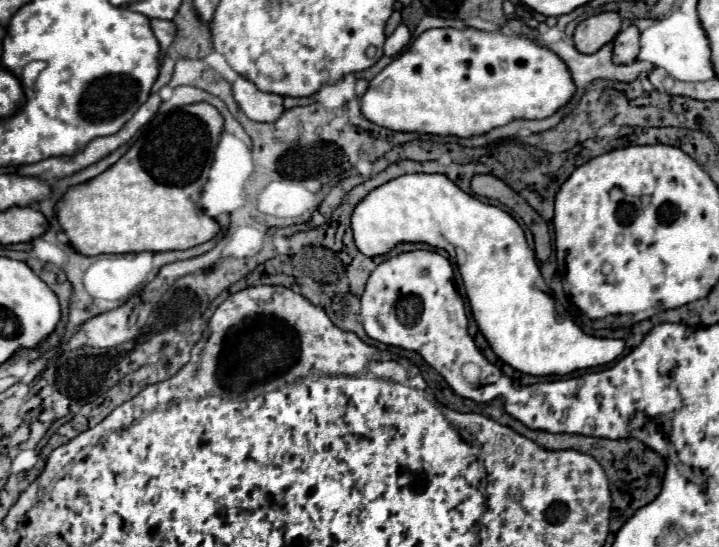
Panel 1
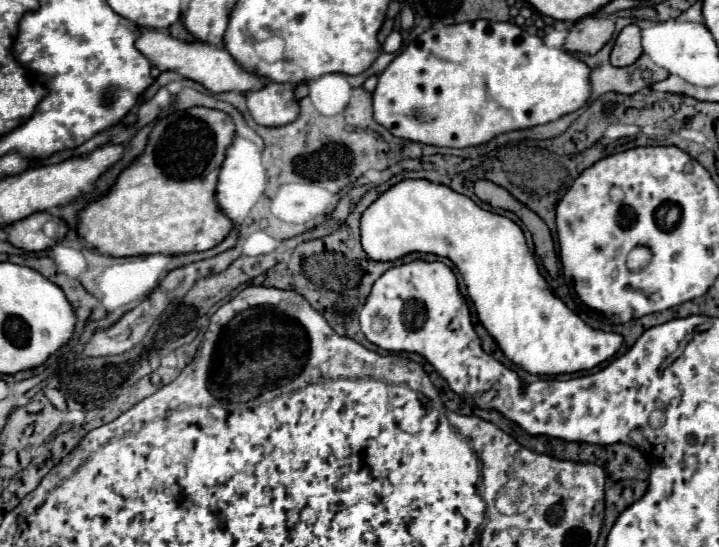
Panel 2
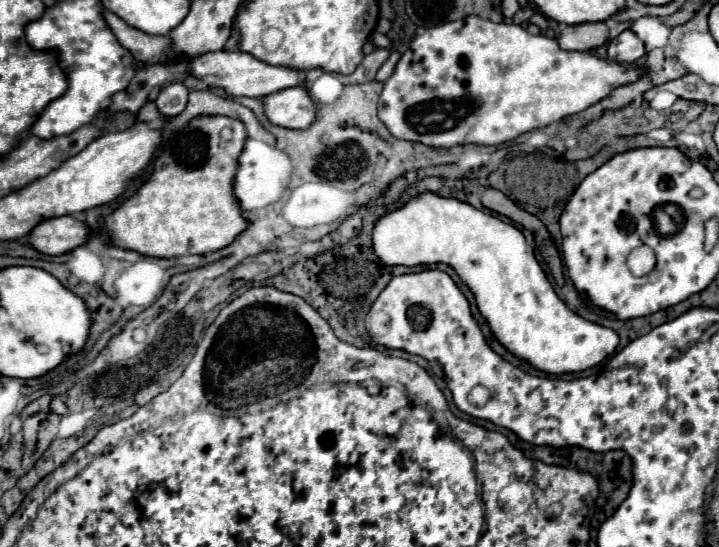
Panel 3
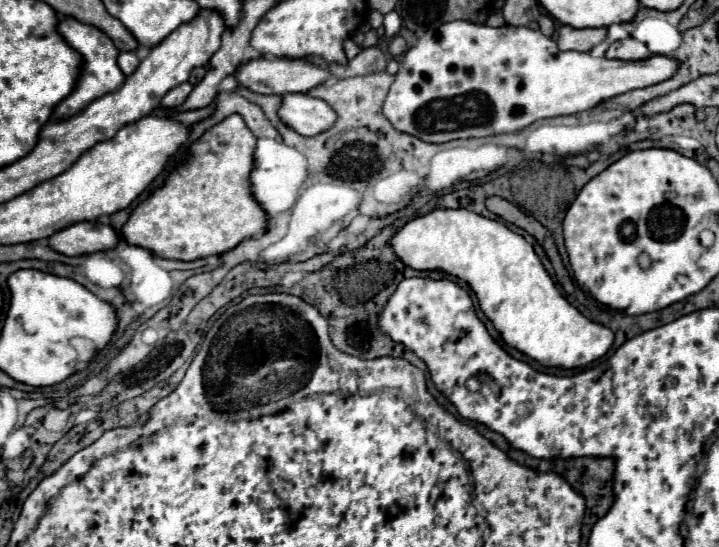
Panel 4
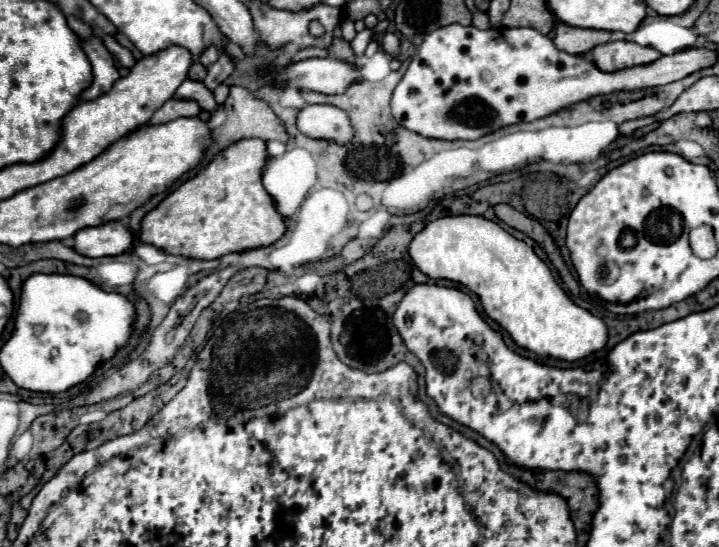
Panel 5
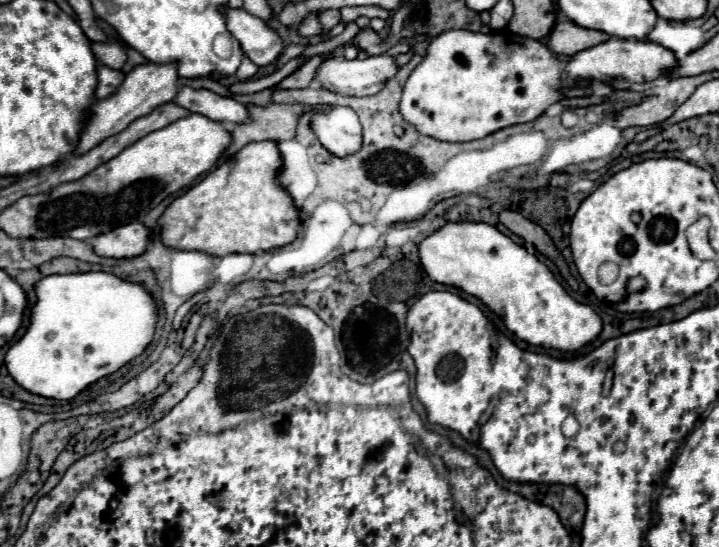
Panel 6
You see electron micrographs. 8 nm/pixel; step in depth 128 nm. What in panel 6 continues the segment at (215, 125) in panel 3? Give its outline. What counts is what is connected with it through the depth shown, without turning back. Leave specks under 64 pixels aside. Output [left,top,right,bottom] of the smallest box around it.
[158,142,300,256]

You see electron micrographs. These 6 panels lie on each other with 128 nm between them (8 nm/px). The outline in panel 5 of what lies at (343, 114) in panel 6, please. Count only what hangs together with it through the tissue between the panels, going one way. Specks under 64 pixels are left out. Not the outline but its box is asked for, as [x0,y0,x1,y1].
[296,104,352,144]

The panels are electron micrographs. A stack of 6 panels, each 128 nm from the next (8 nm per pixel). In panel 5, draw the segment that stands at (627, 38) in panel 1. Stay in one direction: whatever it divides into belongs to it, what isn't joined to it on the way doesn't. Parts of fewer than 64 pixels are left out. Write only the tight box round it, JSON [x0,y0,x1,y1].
[586,40,662,72]

